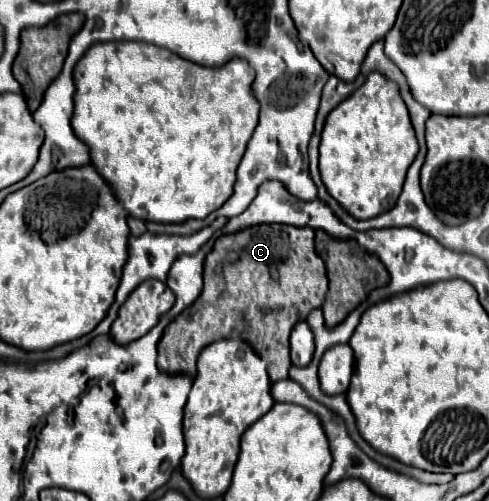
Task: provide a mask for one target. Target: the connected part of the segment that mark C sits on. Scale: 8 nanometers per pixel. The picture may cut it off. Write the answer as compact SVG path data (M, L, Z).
M261 224L247 228L237 234L221 236L213 244L213 250L205 258L203 266L203 292L201 296L185 308L163 332L157 350L157 368L165 374L185 374L189 378L195 376L195 362L203 348L217 340L233 340L239 338L257 352L257 356L265 362L267 374L271 382L279 382L287 378L291 368L289 360L289 334L295 324L303 322L313 308L319 308L325 300L327 292L327 276L323 262L315 256L315 234L311 228L295 228L285 224Z

